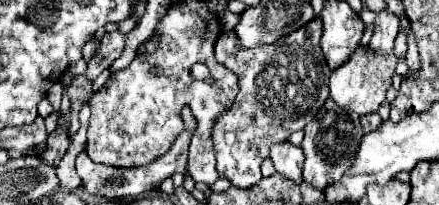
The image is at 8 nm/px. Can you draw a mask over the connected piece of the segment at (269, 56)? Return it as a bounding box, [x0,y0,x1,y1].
[213,18,329,188]

